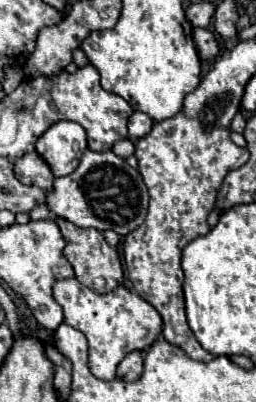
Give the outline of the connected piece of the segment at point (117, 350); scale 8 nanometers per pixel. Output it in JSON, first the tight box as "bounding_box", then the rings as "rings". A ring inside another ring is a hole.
{"bounding_box":[53,278,163,380],"rings":[[[67,278],[59,280],[53,286],[53,296],[63,306],[65,322],[85,334],[89,342],[89,370],[99,380],[115,378],[117,364],[127,354],[135,350],[149,350],[163,332],[161,314],[139,294],[127,290],[125,286],[117,286],[113,292],[107,294],[95,294],[77,278]]]}

